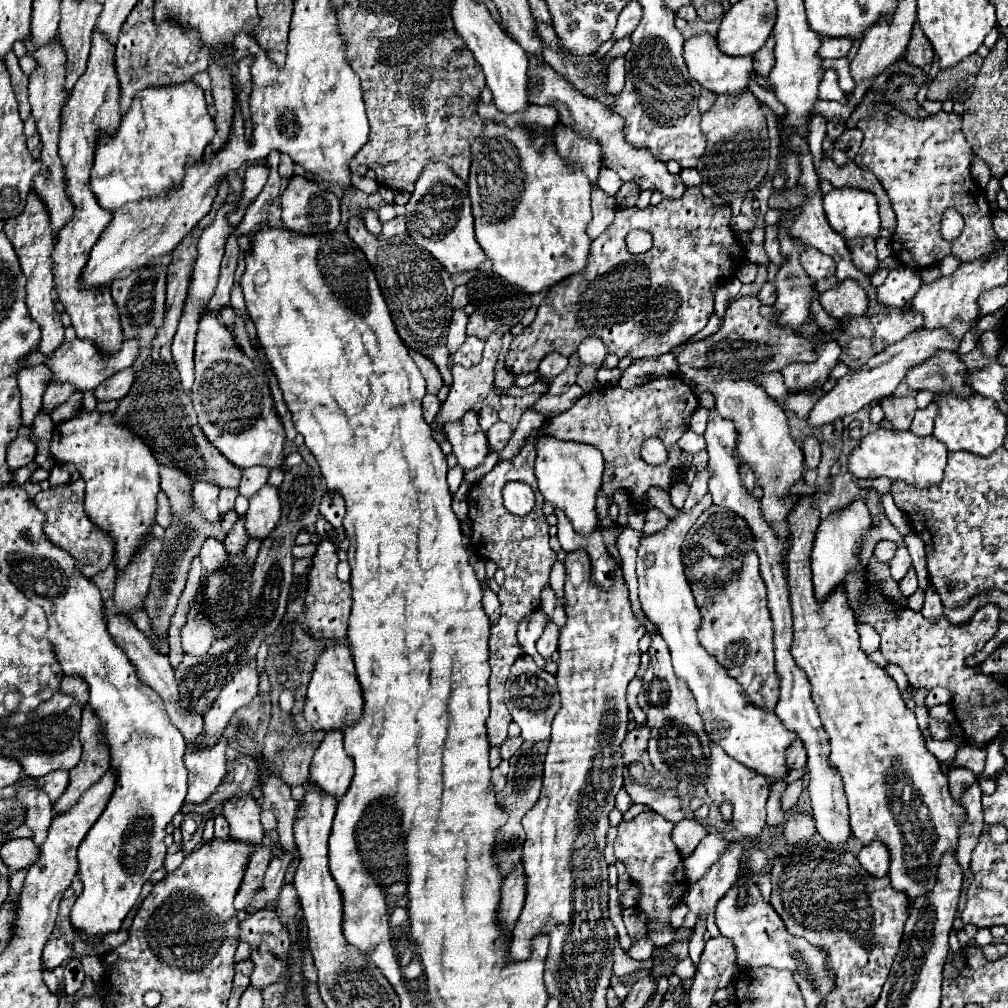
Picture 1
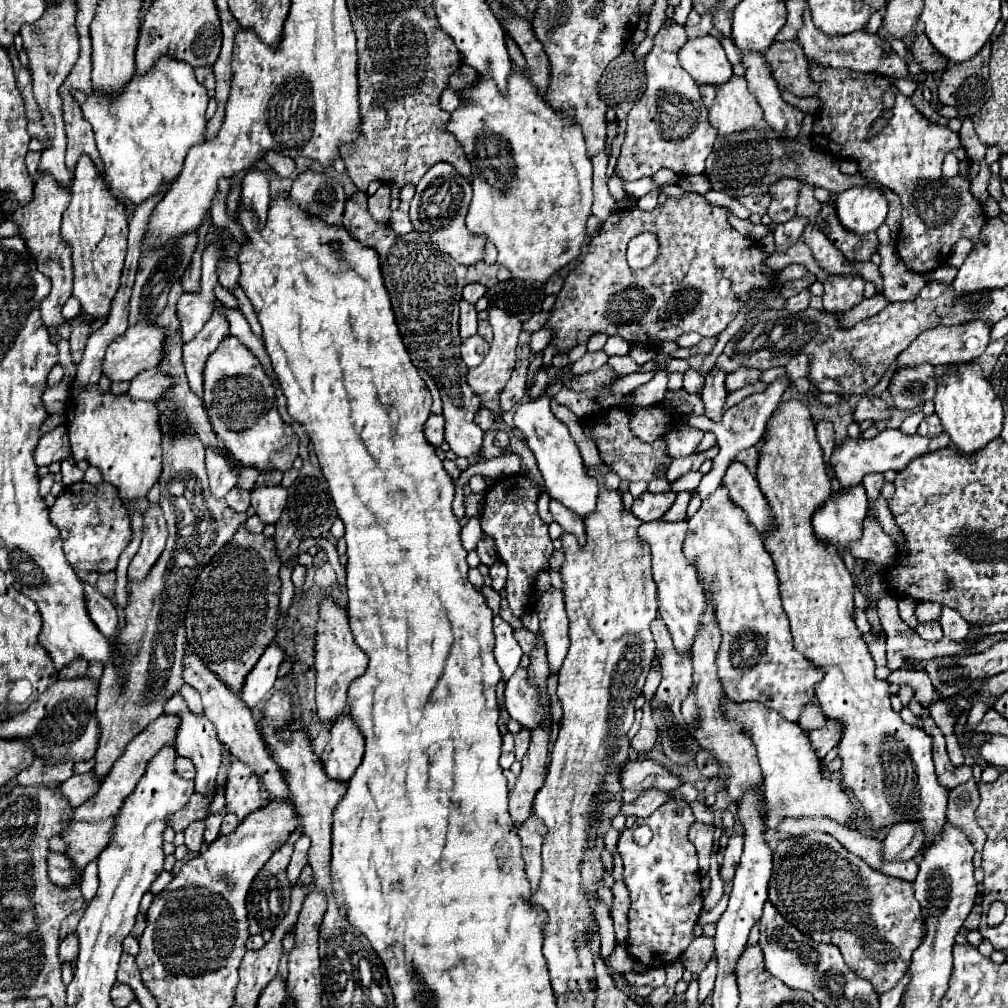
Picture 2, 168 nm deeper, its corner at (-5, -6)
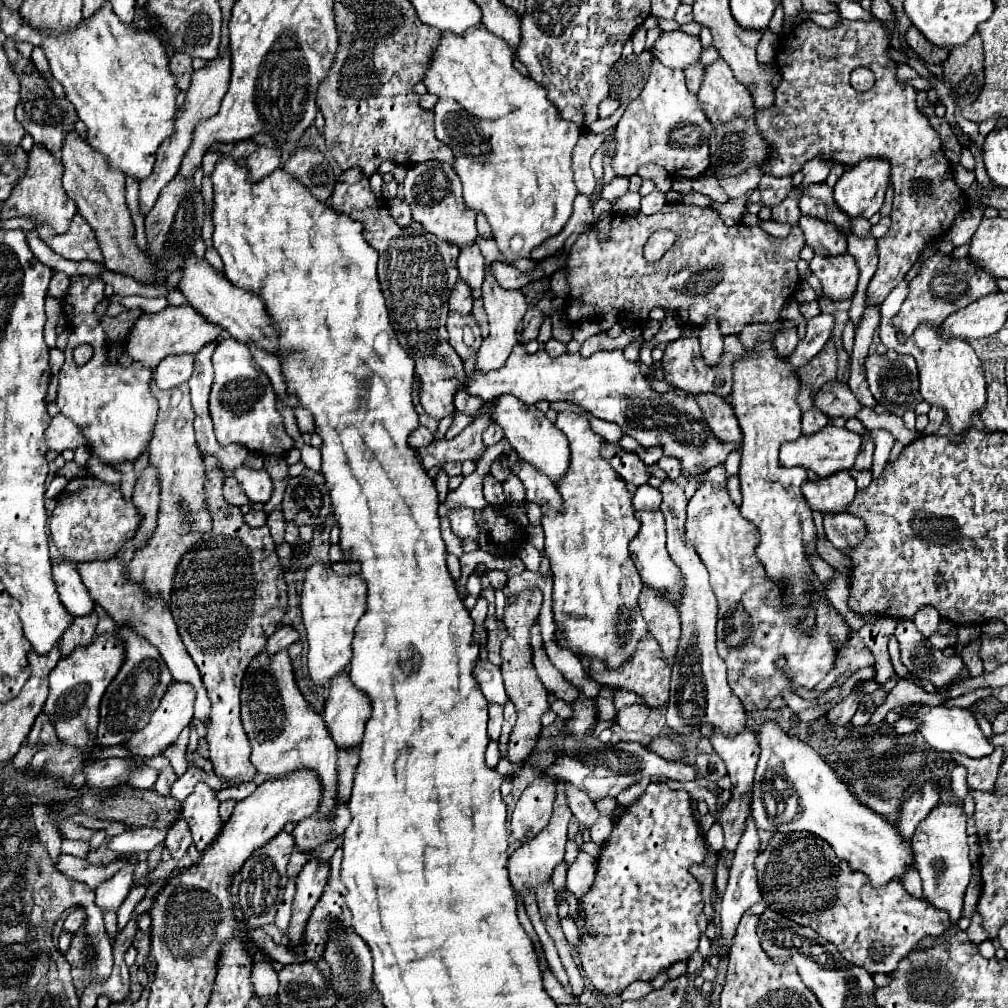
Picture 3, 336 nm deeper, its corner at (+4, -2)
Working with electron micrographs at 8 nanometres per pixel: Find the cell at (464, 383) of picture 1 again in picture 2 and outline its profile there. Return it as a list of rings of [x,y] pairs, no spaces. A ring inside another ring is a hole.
[[[498,306],[488,308],[488,320],[494,330],[494,340],[490,344],[490,352],[486,354],[486,358],[476,368],[468,370],[468,384],[478,396],[492,400],[492,398],[500,396],[502,388],[506,386],[506,382],[516,366],[516,348],[518,348],[518,336],[522,332],[522,322]]]

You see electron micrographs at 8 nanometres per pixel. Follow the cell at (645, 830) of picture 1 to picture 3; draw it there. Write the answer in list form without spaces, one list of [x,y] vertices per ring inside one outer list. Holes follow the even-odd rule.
[[[651,782],[643,796],[615,822],[615,828],[597,858],[595,884],[579,900],[579,912],[589,926],[589,932],[581,934],[581,970],[595,990],[603,994],[621,994],[631,982],[649,982],[673,962],[689,960],[697,950],[697,914],[703,908],[701,886],[689,868],[701,864],[703,858],[705,842],[691,814],[689,794],[685,790],[671,790],[665,782]]]

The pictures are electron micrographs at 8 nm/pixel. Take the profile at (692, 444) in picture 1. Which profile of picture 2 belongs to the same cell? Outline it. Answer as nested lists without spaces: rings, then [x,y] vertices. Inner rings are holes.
[[[672,426],[666,430],[664,434],[664,442],[666,442],[666,454],[670,458],[680,458],[680,456],[690,456],[700,440],[702,440],[704,432],[692,426]]]

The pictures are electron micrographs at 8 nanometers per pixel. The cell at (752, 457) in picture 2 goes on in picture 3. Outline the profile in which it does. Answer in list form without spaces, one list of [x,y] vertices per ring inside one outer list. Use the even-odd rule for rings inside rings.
[[[695,394],[695,402],[699,404],[711,432],[719,442],[731,442],[741,446],[743,436],[733,414],[733,408],[717,394]]]

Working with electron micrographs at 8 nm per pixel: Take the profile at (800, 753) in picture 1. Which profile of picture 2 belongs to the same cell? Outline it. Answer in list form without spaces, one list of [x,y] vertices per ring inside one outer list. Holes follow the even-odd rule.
[[[826,720],[824,728],[810,732],[810,742],[818,758],[824,758],[836,746],[836,742],[840,742],[840,726],[836,726],[836,722]]]

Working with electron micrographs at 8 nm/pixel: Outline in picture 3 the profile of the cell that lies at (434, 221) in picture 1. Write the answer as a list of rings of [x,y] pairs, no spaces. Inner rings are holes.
[[[423,162],[419,166],[411,166],[405,178],[405,202],[411,206],[413,220],[437,238],[447,240],[459,250],[469,248],[475,242],[475,212],[467,210],[461,198],[461,180],[451,166],[443,162]]]

